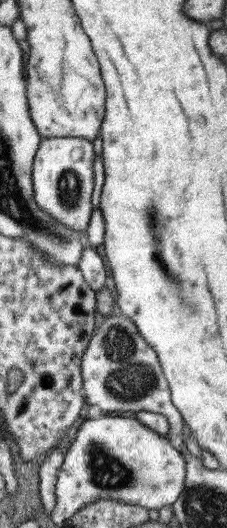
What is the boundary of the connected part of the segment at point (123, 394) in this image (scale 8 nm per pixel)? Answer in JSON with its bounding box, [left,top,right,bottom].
[81,314,184,451]

